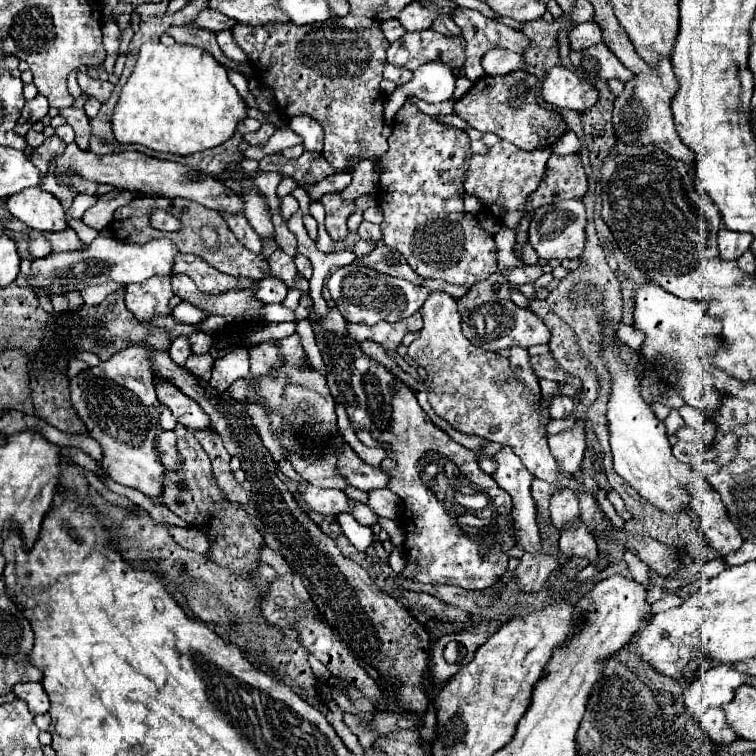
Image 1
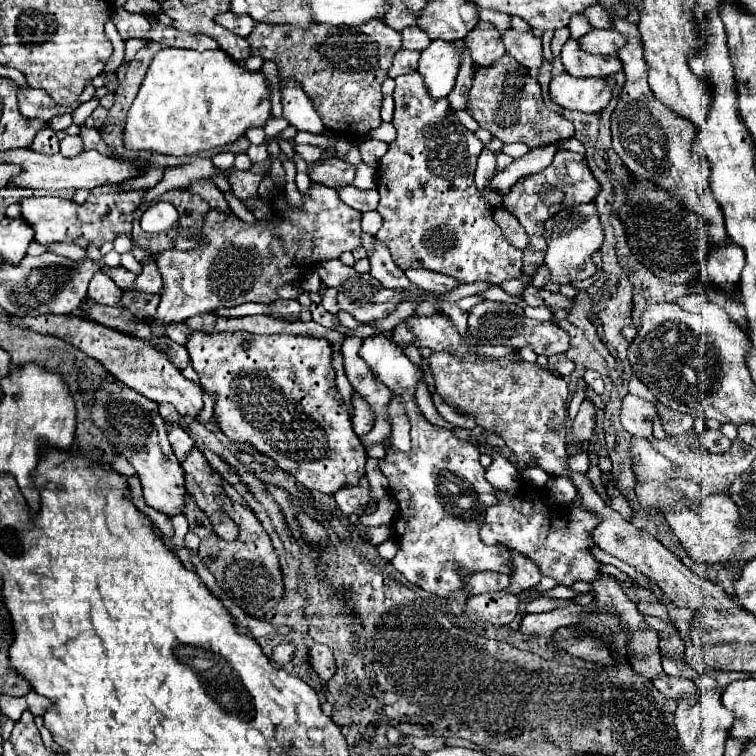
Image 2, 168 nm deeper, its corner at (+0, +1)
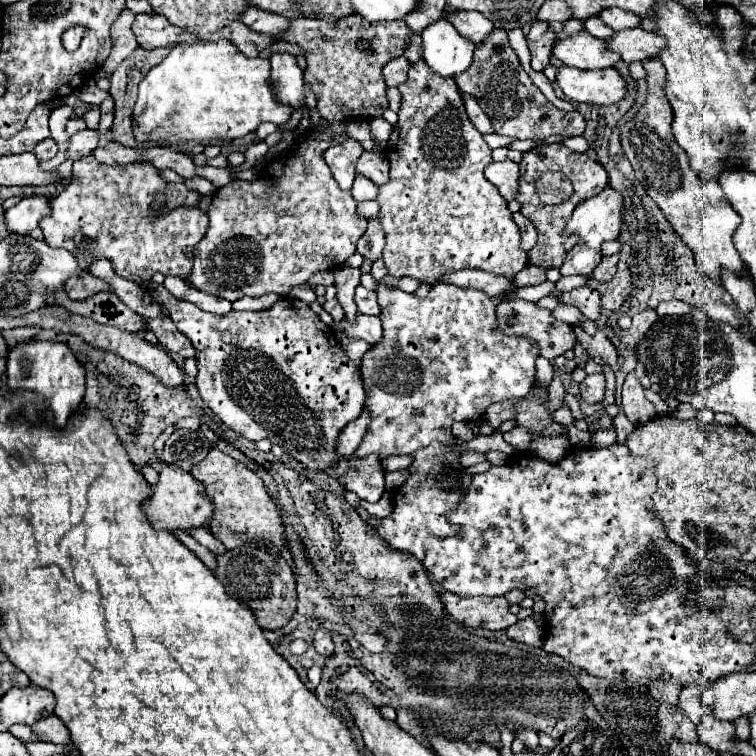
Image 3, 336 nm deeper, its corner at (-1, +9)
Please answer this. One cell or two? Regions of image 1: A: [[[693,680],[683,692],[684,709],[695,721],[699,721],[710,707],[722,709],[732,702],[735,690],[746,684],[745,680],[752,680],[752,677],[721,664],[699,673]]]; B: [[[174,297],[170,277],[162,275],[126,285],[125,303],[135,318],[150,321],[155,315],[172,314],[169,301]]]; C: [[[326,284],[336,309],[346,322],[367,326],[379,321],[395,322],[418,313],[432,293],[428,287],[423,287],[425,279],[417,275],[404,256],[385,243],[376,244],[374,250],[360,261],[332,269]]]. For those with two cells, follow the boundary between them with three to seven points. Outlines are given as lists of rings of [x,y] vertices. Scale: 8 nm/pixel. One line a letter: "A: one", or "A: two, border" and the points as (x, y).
A: one
B: one
C: two, border (359, 262), (391, 276), (403, 277), (412, 284), (422, 287)

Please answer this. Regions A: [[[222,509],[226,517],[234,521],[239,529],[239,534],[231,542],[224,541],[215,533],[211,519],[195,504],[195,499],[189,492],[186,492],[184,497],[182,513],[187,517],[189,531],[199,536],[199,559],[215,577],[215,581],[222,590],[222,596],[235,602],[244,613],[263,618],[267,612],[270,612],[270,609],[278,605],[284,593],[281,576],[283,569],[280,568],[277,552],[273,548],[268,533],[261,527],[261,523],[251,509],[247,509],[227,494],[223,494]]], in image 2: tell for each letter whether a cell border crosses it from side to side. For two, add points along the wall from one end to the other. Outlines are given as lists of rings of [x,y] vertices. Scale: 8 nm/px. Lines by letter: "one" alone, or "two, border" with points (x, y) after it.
A: one

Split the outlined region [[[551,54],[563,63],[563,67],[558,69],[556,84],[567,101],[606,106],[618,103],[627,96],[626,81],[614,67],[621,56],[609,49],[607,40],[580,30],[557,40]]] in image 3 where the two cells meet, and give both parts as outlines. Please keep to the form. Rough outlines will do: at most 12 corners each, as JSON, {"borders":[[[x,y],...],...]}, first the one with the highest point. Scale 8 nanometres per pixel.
{"borders":[[[586,30],[557,40],[551,54],[582,70],[621,60]],[[563,65],[556,84],[567,101],[606,106],[627,96],[615,67]]]}

